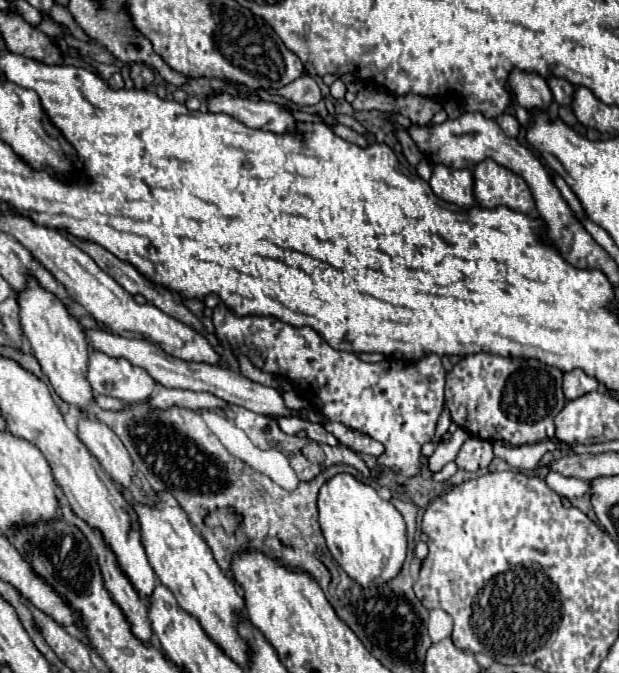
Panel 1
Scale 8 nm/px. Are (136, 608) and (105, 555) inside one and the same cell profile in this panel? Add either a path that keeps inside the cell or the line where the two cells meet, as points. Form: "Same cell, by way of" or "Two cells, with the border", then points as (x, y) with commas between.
Same cell, by way of (125, 600)

